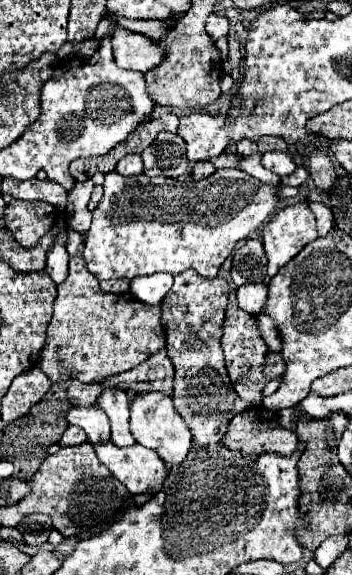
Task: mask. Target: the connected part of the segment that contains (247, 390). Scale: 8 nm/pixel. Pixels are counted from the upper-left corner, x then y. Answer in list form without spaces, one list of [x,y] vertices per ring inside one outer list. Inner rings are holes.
[[[231,287],[229,305],[227,305],[225,323],[223,323],[221,347],[225,351],[225,363],[227,363],[227,371],[229,371],[229,377],[231,377],[235,391],[239,393],[239,397],[243,397],[243,401],[255,401],[259,405],[263,399],[263,395],[261,395],[263,387],[271,379],[281,377],[285,373],[285,361],[283,361],[281,353],[275,353],[265,345],[265,341],[259,335],[259,329],[257,329],[253,315],[245,313],[237,307],[235,291],[237,291],[237,287]]]

